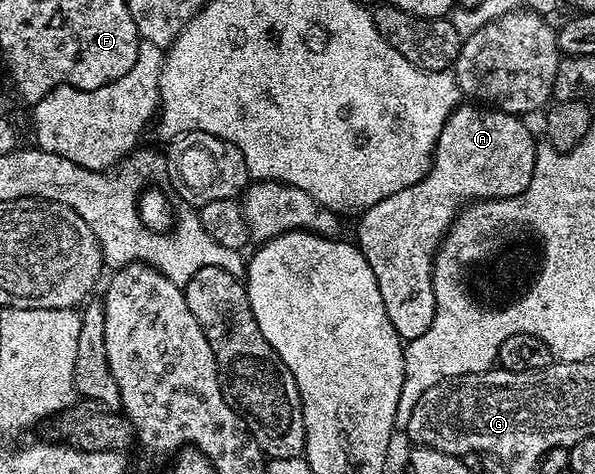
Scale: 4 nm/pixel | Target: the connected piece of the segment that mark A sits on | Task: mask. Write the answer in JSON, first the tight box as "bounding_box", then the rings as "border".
{"bounding_box":[354,105,538,339],"border":[[[484,105],[464,106],[457,106],[456,110],[452,112],[452,116],[442,125],[442,133],[436,142],[436,151],[432,154],[432,165],[428,169],[428,174],[414,185],[410,185],[406,189],[402,189],[382,201],[378,201],[373,207],[367,208],[361,214],[364,216],[361,217],[360,224],[356,227],[354,242],[366,257],[370,269],[374,269],[374,281],[378,281],[378,293],[382,293],[382,301],[386,305],[386,313],[390,317],[394,329],[399,331],[401,336],[407,337],[408,339],[417,339],[419,335],[426,333],[426,329],[430,329],[430,321],[434,321],[437,303],[434,301],[434,289],[432,288],[432,263],[436,260],[437,249],[442,246],[445,235],[447,235],[448,230],[455,224],[462,208],[473,201],[491,201],[493,199],[509,200],[516,198],[518,193],[522,193],[526,189],[526,185],[530,185],[532,174],[536,168],[536,148],[538,146],[538,140],[532,136],[531,129],[524,124],[527,122],[521,116],[507,115],[504,111],[489,109]]]}

